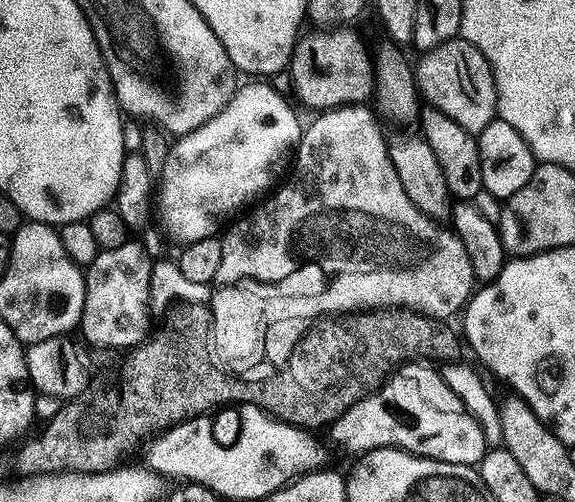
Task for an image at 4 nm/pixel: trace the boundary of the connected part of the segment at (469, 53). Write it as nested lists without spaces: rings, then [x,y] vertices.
[[[464,37],[448,39],[424,52],[415,63],[416,90],[426,104],[451,117],[476,137],[497,115],[497,90],[489,62]]]

